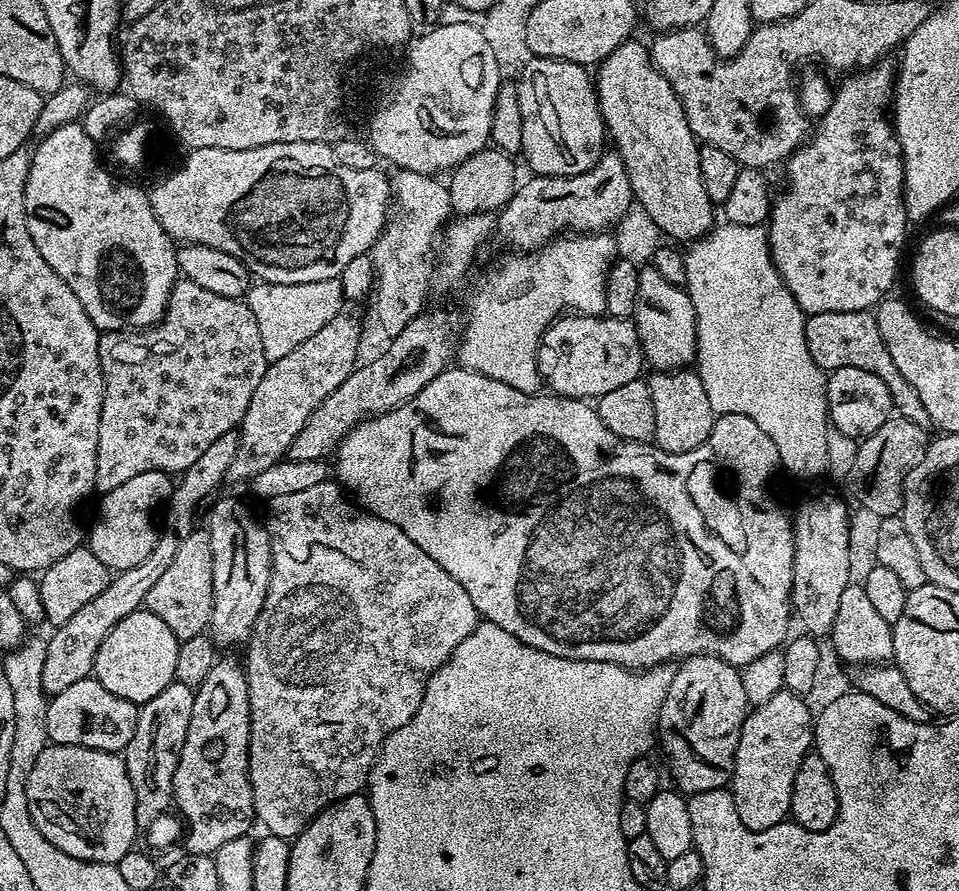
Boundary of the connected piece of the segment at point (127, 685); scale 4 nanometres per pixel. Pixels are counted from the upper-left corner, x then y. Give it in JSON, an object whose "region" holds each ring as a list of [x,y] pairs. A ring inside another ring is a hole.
{"region":[[[147,610],[135,612],[122,618],[122,622],[106,634],[102,646],[98,646],[94,679],[131,704],[142,705],[154,698],[154,694],[162,694],[162,690],[175,681],[179,649],[180,641],[174,630],[170,630],[158,614]]]}

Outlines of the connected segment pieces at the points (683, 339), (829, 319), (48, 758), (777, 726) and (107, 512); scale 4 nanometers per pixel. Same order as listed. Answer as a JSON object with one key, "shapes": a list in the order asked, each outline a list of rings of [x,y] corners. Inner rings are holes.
{"shapes":[[[[653,266],[640,268],[638,302],[630,317],[636,326],[644,359],[656,370],[684,370],[696,358],[696,311],[691,295],[683,287],[668,282]]],[[[871,311],[814,314],[805,319],[804,333],[810,356],[820,368],[870,370],[870,374],[886,382],[895,415],[915,424],[927,425],[929,423],[928,411],[922,404],[922,398],[918,398],[918,390],[914,390],[914,386],[910,386],[910,382],[906,382],[906,378],[902,376],[902,370],[894,366],[894,358],[890,358],[890,350],[886,350],[886,342],[882,342],[882,330],[878,330],[878,322]]],[[[53,744],[38,754],[34,770],[26,778],[26,802],[30,806],[30,818],[38,830],[58,850],[70,854],[79,860],[89,860],[99,864],[116,864],[122,854],[133,851],[138,835],[136,827],[136,799],[123,755],[115,752],[103,752],[93,748],[83,748],[77,744]]],[[[778,692],[768,702],[755,705],[744,720],[730,777],[730,791],[736,803],[738,818],[752,832],[761,832],[789,819],[792,811],[790,798],[794,794],[794,774],[798,774],[802,758],[810,755],[814,748],[814,712],[808,709],[804,700],[807,699],[795,692]]],[[[147,472],[103,493],[104,501],[96,512],[92,533],[86,536],[87,547],[91,548],[94,558],[98,558],[98,562],[102,562],[113,573],[130,570],[130,566],[138,566],[138,562],[144,561],[150,555],[150,550],[154,550],[158,517],[167,505],[173,487],[169,473]]]]}

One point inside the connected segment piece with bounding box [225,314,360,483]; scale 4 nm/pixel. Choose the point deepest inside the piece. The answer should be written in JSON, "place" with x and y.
{"place":[292,387]}

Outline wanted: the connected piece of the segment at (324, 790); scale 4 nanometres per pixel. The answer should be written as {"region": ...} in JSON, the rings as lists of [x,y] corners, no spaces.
{"region":[[[327,482],[295,491],[294,494],[283,494],[274,497],[267,505],[266,527],[268,537],[272,540],[272,577],[266,594],[262,614],[252,631],[252,638],[246,645],[246,675],[248,677],[248,701],[250,702],[250,738],[248,739],[248,777],[252,783],[252,807],[257,821],[265,824],[267,831],[274,836],[281,836],[286,841],[300,835],[300,831],[316,817],[323,808],[335,804],[337,800],[357,795],[367,785],[368,776],[384,739],[394,730],[406,726],[422,702],[426,682],[454,654],[458,642],[462,642],[476,629],[478,613],[470,594],[462,590],[460,583],[418,542],[414,542],[397,524],[383,520],[370,512],[364,511],[361,505],[353,502],[346,495],[339,483]]]}

